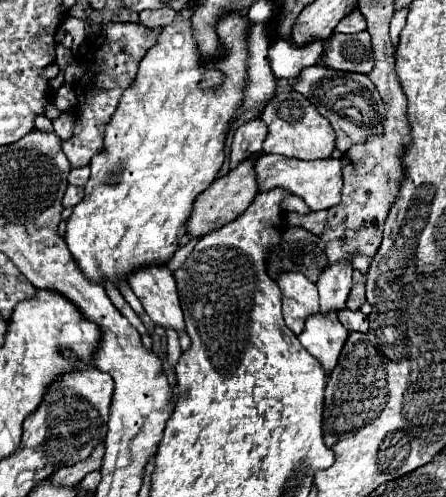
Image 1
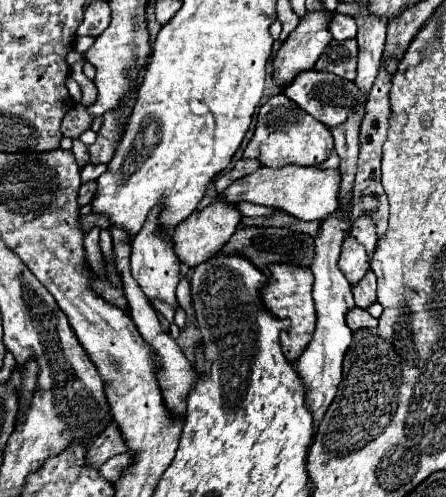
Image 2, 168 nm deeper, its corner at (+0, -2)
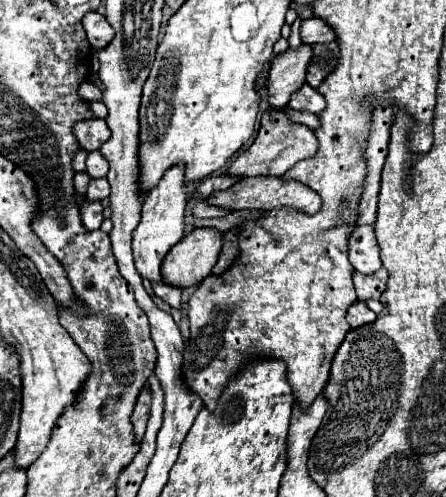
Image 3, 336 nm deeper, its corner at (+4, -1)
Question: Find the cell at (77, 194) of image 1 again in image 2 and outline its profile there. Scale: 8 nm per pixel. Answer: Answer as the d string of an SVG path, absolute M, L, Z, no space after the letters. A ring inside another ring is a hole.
M87 182L87 184L81 184L81 188L79 188L79 194L77 194L77 198L79 198L79 204L81 206L85 206L85 204L89 204L91 202L91 198L93 198L93 194L95 194L95 182Z

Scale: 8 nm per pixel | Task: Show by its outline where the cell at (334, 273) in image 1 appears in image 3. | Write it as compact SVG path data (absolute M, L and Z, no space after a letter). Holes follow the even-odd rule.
M361 225L353 231L349 241L349 261L359 273L371 275L377 269L381 269L381 255L379 255L377 239L375 239L375 227L373 225Z

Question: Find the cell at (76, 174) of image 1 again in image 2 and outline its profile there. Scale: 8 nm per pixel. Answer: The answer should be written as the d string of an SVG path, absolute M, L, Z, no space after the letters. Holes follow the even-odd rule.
M85 164L81 170L81 182L89 182L89 180L97 180L101 174L105 172L105 164Z

